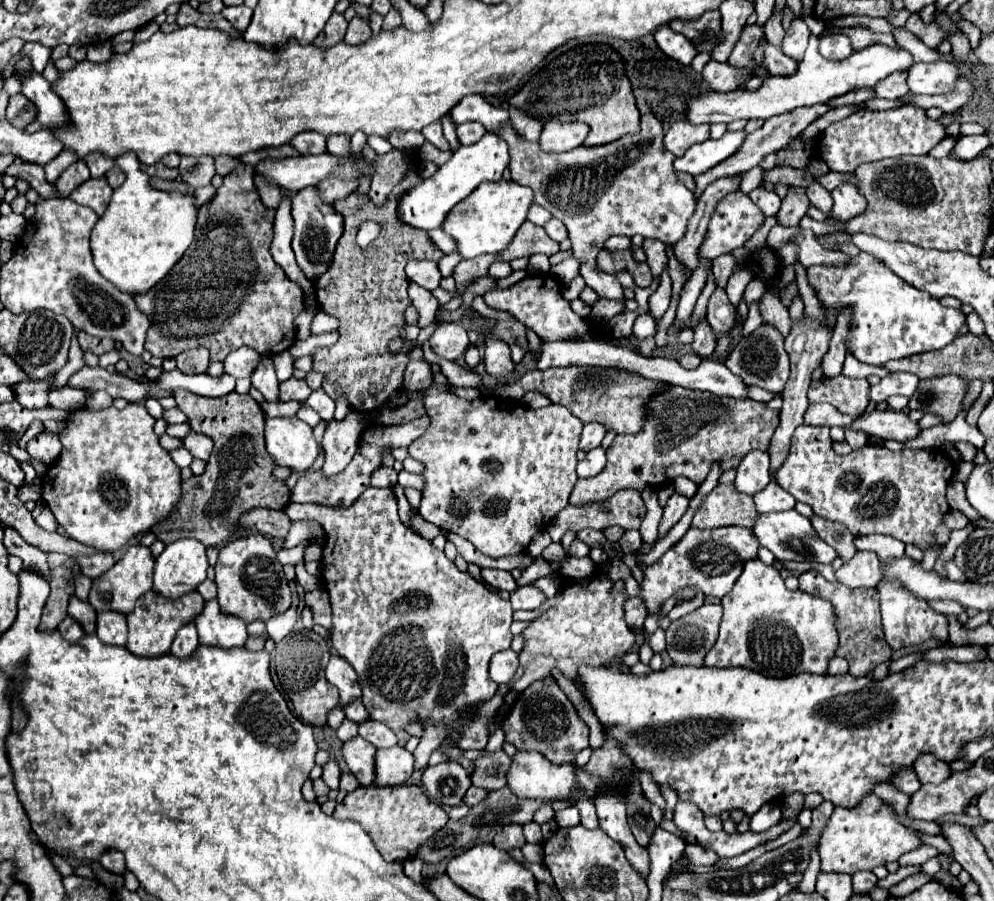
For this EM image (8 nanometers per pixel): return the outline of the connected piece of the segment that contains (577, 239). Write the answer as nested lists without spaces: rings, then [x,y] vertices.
[[[654,114],[642,116],[642,130],[634,136],[620,138],[616,142],[610,142],[608,146],[596,146],[596,148],[578,146],[574,150],[560,152],[560,154],[542,152],[538,142],[524,144],[524,140],[516,138],[516,132],[512,130],[510,122],[508,122],[508,130],[504,130],[504,134],[500,134],[500,138],[504,138],[510,146],[512,180],[522,186],[532,188],[534,202],[564,222],[568,236],[572,240],[574,258],[578,258],[582,262],[580,276],[602,298],[616,300],[616,302],[624,300],[624,288],[620,286],[616,276],[596,270],[596,254],[604,248],[604,242],[610,236],[622,234],[622,236],[632,238],[634,234],[640,234],[644,238],[662,240],[664,244],[676,244],[684,236],[688,218],[694,214],[696,200],[694,200],[694,194],[684,184],[680,184],[674,176],[674,166],[672,166],[674,156],[668,150],[664,150],[662,124]]]

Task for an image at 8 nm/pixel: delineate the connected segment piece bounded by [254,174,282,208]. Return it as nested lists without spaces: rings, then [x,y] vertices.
[[[254,174],[254,184],[256,184],[258,194],[264,200],[264,204],[270,206],[270,208],[276,208],[278,202],[280,202],[280,198],[282,198],[280,188],[274,186],[272,182],[266,182],[266,178],[264,176],[258,176],[258,174]]]

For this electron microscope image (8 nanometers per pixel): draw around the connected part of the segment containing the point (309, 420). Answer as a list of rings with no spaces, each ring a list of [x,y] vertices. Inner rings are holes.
[[[306,404],[298,410],[298,414],[296,414],[296,416],[298,416],[300,420],[304,420],[304,422],[306,422],[308,426],[312,426],[312,428],[314,428],[316,424],[320,424],[320,416],[318,416],[310,406],[306,406]]]

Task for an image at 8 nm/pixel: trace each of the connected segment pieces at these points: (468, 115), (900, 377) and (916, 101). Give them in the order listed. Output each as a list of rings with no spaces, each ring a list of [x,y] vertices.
[[[474,94],[474,96],[466,96],[462,98],[462,102],[458,102],[452,110],[450,110],[450,120],[458,126],[466,120],[476,120],[480,122],[488,132],[496,132],[500,126],[504,126],[508,122],[508,110],[500,110],[494,108],[492,104],[488,104],[482,96]]]
[[[892,372],[886,378],[882,378],[880,384],[870,388],[870,400],[884,402],[888,396],[894,396],[894,394],[902,394],[910,398],[918,386],[918,380],[920,378],[916,378],[916,374],[910,374],[910,372]]]
[[[960,78],[956,88],[952,92],[948,92],[948,94],[940,94],[940,96],[912,96],[912,98],[906,100],[906,104],[918,106],[918,108],[924,108],[924,110],[936,106],[936,108],[940,108],[944,112],[954,112],[954,110],[962,108],[972,98],[972,92],[974,92],[974,86],[968,80]]]

